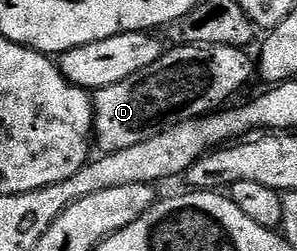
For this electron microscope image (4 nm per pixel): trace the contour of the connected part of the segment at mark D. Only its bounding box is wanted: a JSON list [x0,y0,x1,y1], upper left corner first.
[92,46,255,153]

